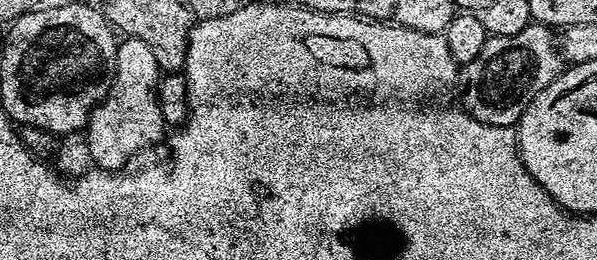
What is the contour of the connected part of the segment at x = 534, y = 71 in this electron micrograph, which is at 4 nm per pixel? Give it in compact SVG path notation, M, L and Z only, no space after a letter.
M532 23L525 31L517 31L517 35L488 36L485 47L481 47L481 55L473 59L473 63L462 66L457 73L457 101L469 116L481 123L490 125L518 126L525 107L537 95L537 91L545 91L553 79L563 72L565 62L562 52L557 48L557 37L546 25Z

